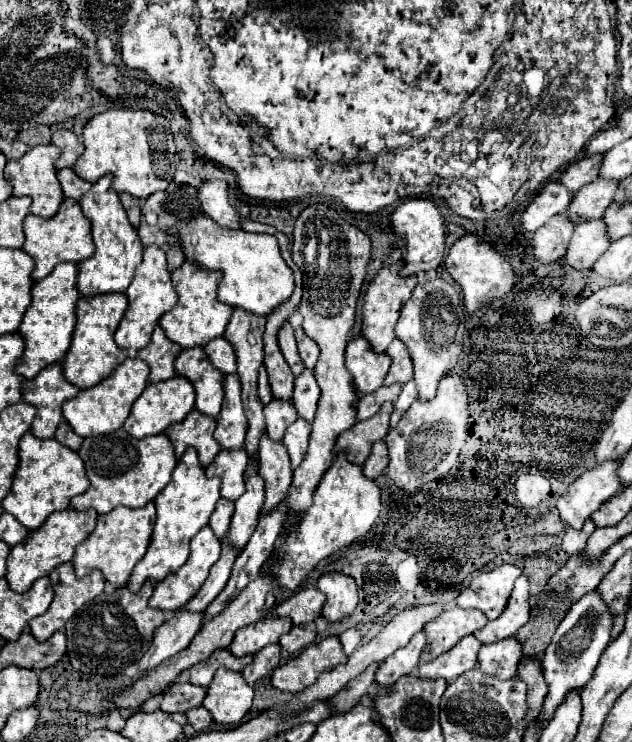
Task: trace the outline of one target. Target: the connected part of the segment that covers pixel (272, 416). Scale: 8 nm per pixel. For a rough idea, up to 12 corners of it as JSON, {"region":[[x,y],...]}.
{"region":[[290,400],[264,406],[268,436],[282,440],[298,416]]}

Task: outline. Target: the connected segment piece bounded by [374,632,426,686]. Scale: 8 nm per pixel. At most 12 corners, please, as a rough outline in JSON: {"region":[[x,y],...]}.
{"region":[[424,632],[388,656],[374,680],[392,686],[408,676],[420,662],[426,644]]}

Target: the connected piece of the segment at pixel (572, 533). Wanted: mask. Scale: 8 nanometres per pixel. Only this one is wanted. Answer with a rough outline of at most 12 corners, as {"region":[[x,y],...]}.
{"region":[[592,520],[582,530],[566,528],[562,548],[578,556],[586,548],[588,536],[596,530]]}

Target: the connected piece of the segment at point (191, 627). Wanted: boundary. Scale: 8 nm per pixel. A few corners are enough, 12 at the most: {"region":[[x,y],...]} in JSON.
{"region":[[176,612],[154,632],[140,670],[184,650],[202,628],[204,612]]}

